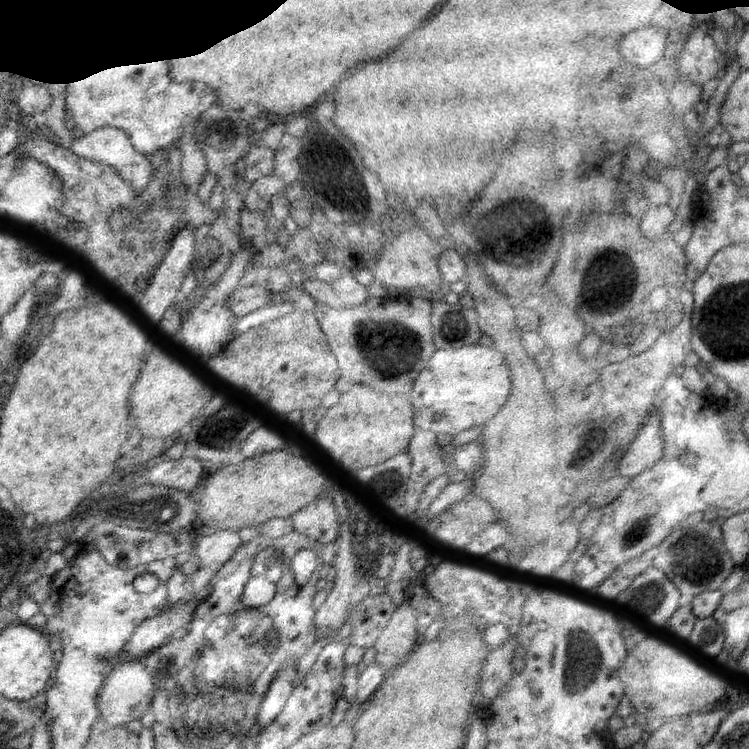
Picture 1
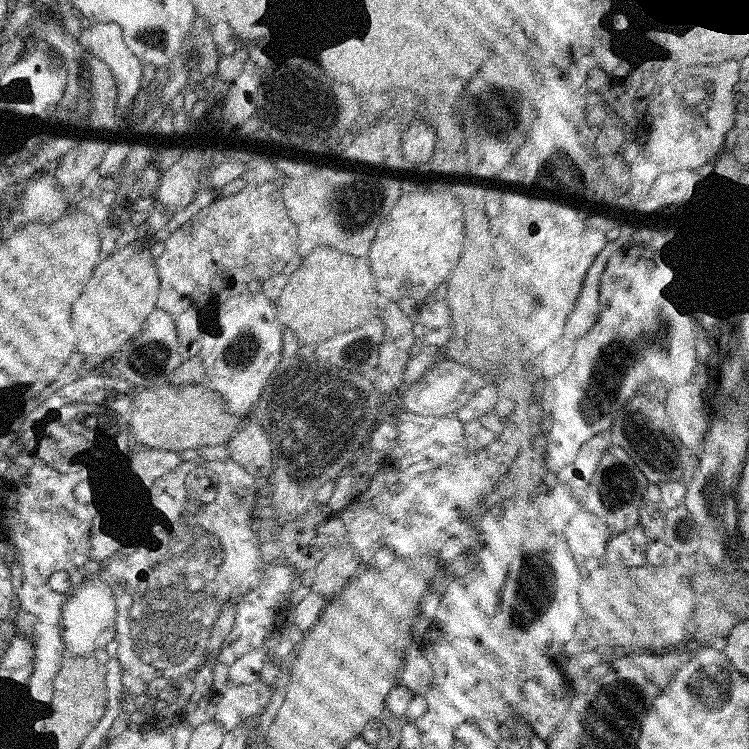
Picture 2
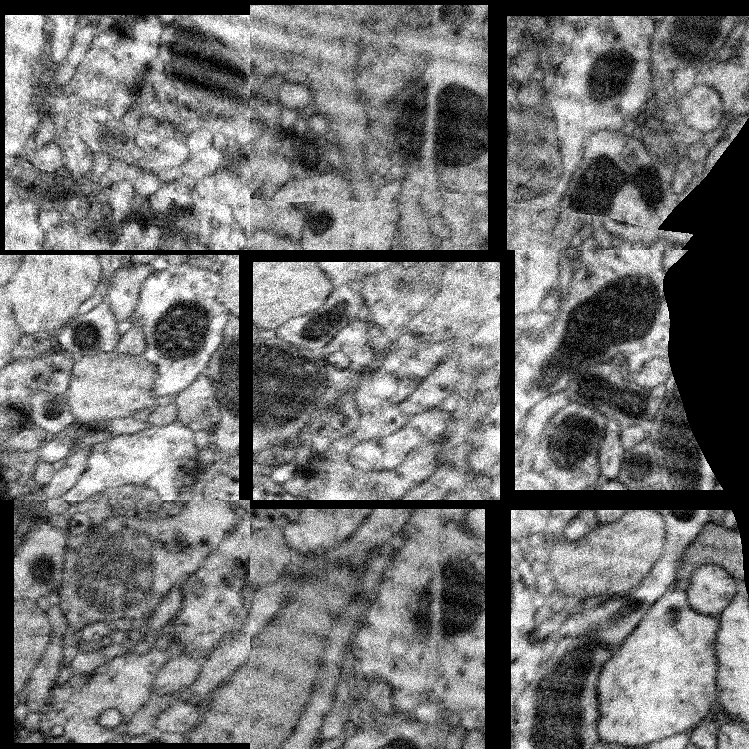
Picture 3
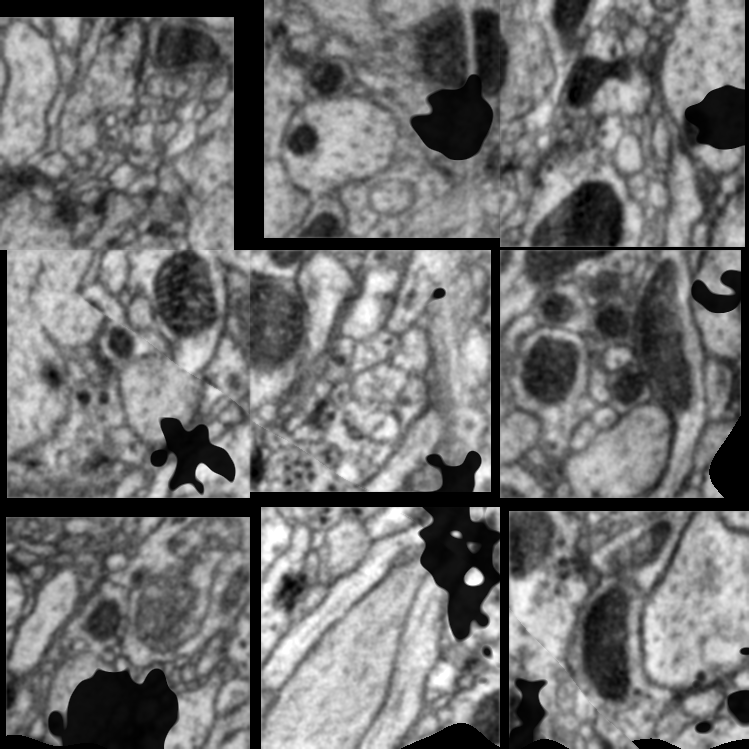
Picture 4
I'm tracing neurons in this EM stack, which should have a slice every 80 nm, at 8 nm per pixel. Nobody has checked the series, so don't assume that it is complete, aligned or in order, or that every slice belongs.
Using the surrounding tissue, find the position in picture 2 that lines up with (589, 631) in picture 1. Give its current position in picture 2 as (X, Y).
(545, 548)

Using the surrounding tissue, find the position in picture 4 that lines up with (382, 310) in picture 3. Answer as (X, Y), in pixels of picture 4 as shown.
(368, 225)

